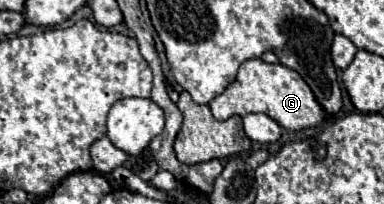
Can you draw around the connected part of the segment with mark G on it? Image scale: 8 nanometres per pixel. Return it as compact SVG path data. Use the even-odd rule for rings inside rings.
M260 58L246 60L238 70L236 82L230 84L208 106L216 120L228 120L234 114L246 116L250 112L262 112L262 114L268 114L286 130L296 130L296 132L320 126L328 118L322 106L318 106L314 92L310 90L310 86L304 82L304 78L298 72L282 64L266 64Z

